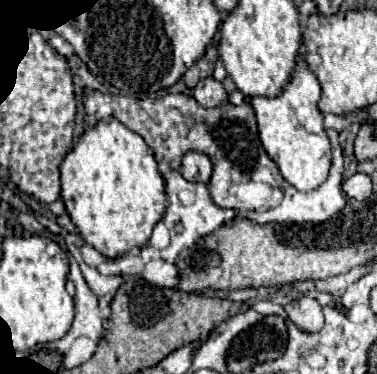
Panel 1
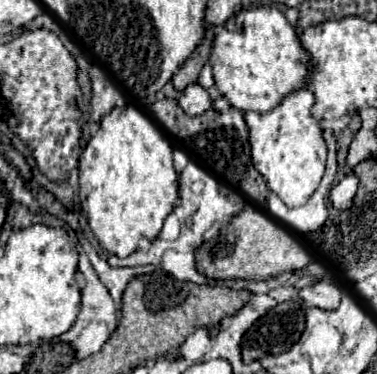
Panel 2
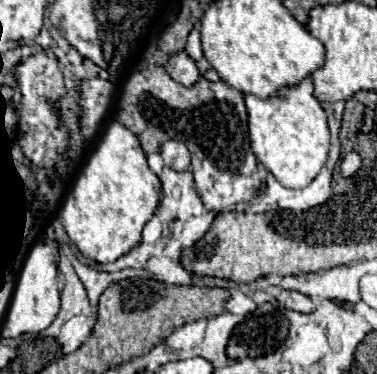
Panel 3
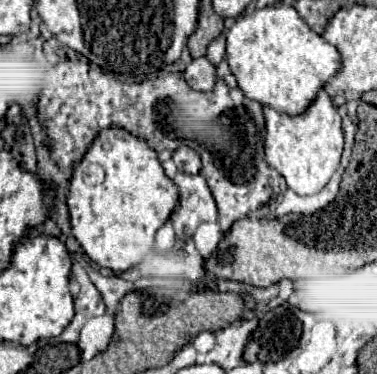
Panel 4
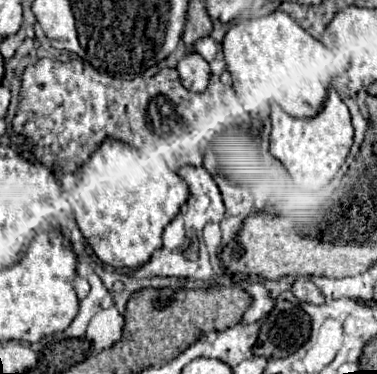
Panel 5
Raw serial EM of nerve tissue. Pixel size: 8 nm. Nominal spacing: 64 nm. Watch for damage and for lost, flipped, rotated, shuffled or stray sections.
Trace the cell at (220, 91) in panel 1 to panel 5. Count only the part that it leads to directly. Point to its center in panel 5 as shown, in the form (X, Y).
(193, 72)

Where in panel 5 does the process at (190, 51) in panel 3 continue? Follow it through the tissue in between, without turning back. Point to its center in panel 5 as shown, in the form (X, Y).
(207, 47)

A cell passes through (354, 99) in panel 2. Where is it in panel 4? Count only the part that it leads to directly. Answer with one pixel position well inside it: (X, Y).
(376, 52)

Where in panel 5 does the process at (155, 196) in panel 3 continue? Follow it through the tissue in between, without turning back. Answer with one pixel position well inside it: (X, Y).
(127, 193)

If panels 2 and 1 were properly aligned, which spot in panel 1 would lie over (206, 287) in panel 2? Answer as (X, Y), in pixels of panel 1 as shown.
(197, 296)

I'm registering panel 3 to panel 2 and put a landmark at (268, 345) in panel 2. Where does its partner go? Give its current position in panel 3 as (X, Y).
(248, 347)

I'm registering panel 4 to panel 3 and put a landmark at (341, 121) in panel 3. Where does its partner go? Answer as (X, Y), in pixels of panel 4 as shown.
(351, 127)

